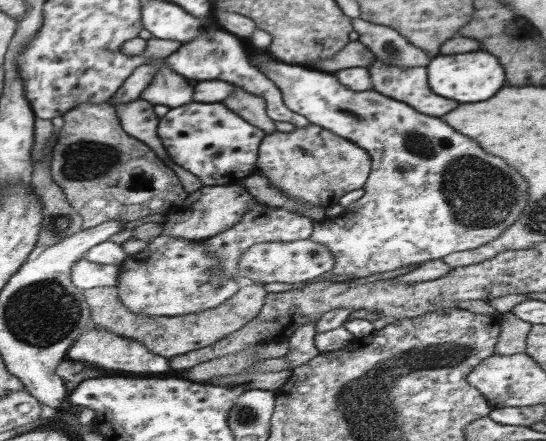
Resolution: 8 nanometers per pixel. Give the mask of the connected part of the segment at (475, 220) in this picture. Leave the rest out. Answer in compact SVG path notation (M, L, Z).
M280 61L262 62L256 68L281 90L283 104L290 111L363 147L371 158L371 174L362 188L363 197L344 208L343 215L313 221L309 240L331 251L334 265L329 271L334 274L365 278L409 264L420 265L451 253L479 249L521 218L527 204L527 184L517 170L501 158L483 152L475 140L453 132L439 118L419 114L408 103L393 100L372 88L349 90L333 73Z

